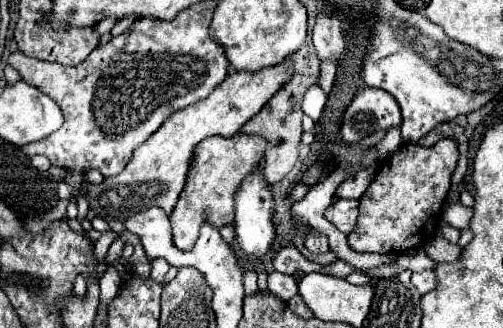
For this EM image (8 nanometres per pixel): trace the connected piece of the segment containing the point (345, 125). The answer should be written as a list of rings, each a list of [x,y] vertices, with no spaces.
[[[361,88],[341,116],[339,138],[343,142],[359,142],[377,130],[399,124],[399,104],[391,94],[379,88]]]

